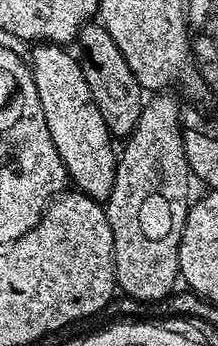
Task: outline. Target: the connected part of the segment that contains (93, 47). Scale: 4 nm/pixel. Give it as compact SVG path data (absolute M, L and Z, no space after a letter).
M90 21L81 26L75 47L79 52L79 62L83 77L87 81L87 89L91 89L91 97L95 105L99 105L99 113L103 113L103 121L107 121L109 134L117 141L128 139L147 102L146 92L139 85L135 73L131 73L131 65L127 65L123 53L119 53L119 45L111 41L111 33L107 33L100 21Z

